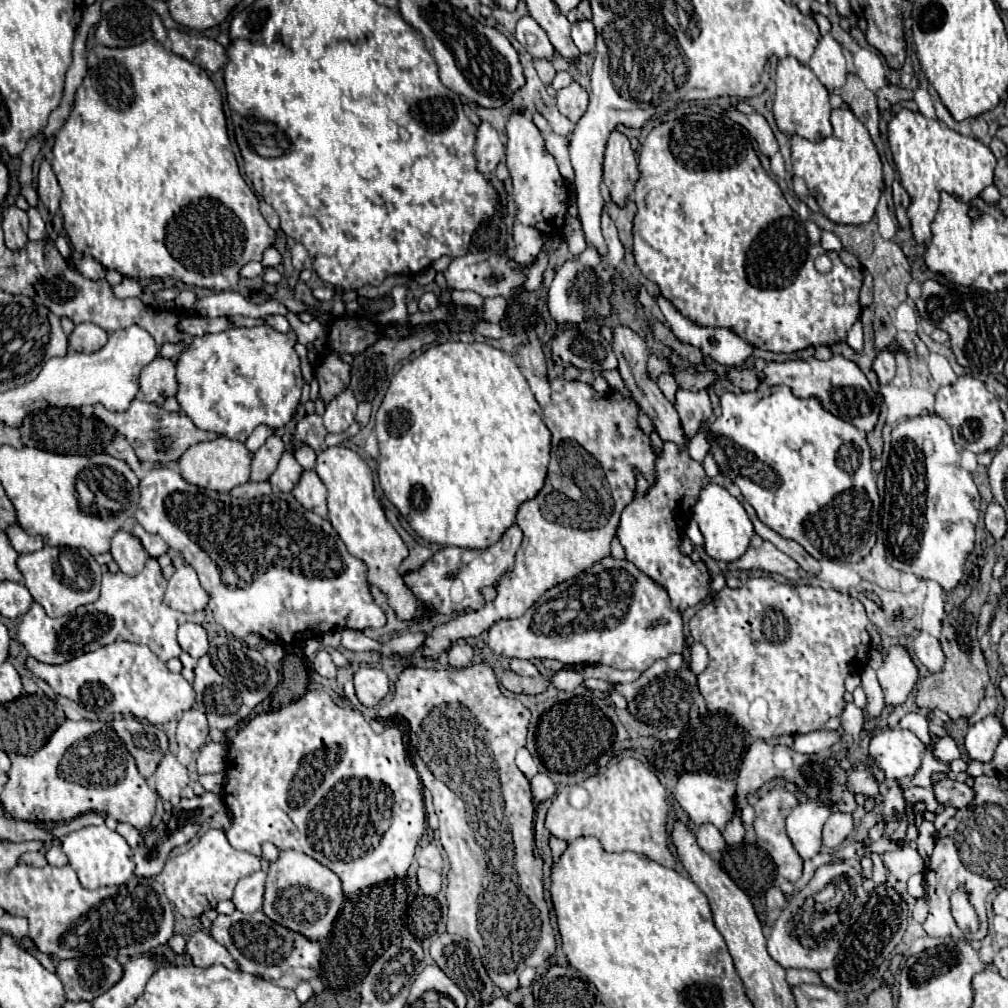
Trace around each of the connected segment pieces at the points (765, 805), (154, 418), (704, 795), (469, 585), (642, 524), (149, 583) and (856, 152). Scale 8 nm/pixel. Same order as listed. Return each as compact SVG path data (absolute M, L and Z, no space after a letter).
M776 787L776 789L772 789L770 793L766 793L766 795L756 803L756 807L754 807L754 809L756 809L754 829L756 829L758 839L762 839L764 849L770 853L770 857L772 857L772 861L774 861L778 873L780 873L784 879L792 881L792 883L802 877L802 859L800 859L800 855L796 853L796 849L792 847L792 843L790 843L790 839L788 839L788 835L786 835L784 821L786 821L788 813L790 813L796 805L798 805L798 801L796 801L796 797L794 797L792 793L788 793L788 791Z
M134 399L130 403L128 411L122 413L112 413L106 411L102 405L94 405L94 413L108 425L114 427L120 435L124 435L128 441L132 441L130 445L134 447L138 459L142 463L152 463L152 465L166 465L166 463L174 463L180 461L180 457L184 455L184 451L196 443L202 441L212 441L216 437L220 437L218 433L210 433L210 431L202 431L198 429L192 419L178 411L178 413L168 413L166 409L158 407L156 403L146 403L146 401L138 401Z
M686 773L678 779L674 797L696 827L700 827L704 823L712 823L718 831L724 831L726 823L734 817L736 785L732 781L722 781L708 773Z
M512 525L502 535L502 539L488 549L444 547L432 559L428 559L420 571L408 573L408 587L420 601L424 601L430 609L438 613L450 615L450 613L480 609L484 605L480 589L494 585L496 579L512 567L514 553L520 541L522 541L522 531L518 525Z
M664 443L664 455L656 459L656 475L658 475L658 481L656 481L654 487L648 487L646 479L642 479L638 475L638 493L640 495L622 511L616 537L620 539L622 547L626 549L626 559L632 561L644 575L654 579L668 593L674 611L684 613L686 609L696 607L700 601L704 601L712 593L708 567L702 561L694 563L688 555L684 555L680 551L680 541L682 541L680 527L686 521L684 519L684 499L696 499L698 497L700 489L702 489L702 477L706 477L706 475L704 475L702 465L692 461L688 451L678 449L674 443Z
M148 559L142 573L136 577L128 577L124 573L106 573L102 577L102 593L96 603L78 607L74 613L68 613L64 617L48 617L44 609L38 603L32 603L30 611L22 615L18 625L18 641L26 649L26 653L38 663L46 665L62 665L70 659L76 659L78 655L90 653L98 647L110 645L112 641L130 641L138 645L148 645L158 659L168 661L172 657L178 657L182 653L178 641L176 641L176 629L180 623L194 621L202 623L204 613L192 613L184 615L180 611L174 611L162 603L162 595L166 589L166 581L160 575L160 565L156 559Z
M834 109L832 111L832 127L834 127L834 133L820 143L810 143L808 139L798 137L798 135L792 137L792 171L796 177L806 181L810 195L818 201L822 213L830 221L842 223L842 225L868 223L874 217L874 209L876 209L878 199L880 199L882 189L884 189L880 155L878 155L876 145L872 143L870 135L868 135L866 127L854 117L854 113L850 109Z

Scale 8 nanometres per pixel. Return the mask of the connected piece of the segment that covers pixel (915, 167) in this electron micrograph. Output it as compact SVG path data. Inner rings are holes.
M910 109L898 111L888 123L888 145L892 149L902 187L912 199L907 215L918 243L928 243L932 237L930 225L938 209L940 191L956 195L968 203L976 199L984 187L992 185L996 157L990 147L976 137L964 137L962 133L948 129L938 119L926 119L922 113L914 113Z

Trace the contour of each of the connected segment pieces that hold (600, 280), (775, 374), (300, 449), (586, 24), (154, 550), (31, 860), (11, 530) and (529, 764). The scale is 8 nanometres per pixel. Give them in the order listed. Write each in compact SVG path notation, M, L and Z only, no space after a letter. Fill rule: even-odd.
M606 211L602 213L602 235L608 245L608 255L600 257L596 251L584 251L576 257L576 261L566 261L558 271L550 285L548 293L548 307L550 315L558 325L566 323L580 323L586 317L604 317L610 311L610 293L612 293L612 279L616 273L616 267L620 265L624 257L624 247L618 239L616 225L612 223L610 215Z
M834 355L828 361L784 361L784 363L766 363L762 369L762 383L766 385L788 385L796 397L808 399L816 397L826 411L832 415L838 415L840 419L846 419L848 423L854 423L860 431L868 433L874 429L878 421L878 397L870 387L870 381L866 375L856 367L856 363L844 359L842 355Z
M298 443L298 447L294 447L294 457L304 469L314 469L316 453L312 447L306 447L306 443Z
M576 21L572 23L572 39L580 53L592 53L594 51L594 39L596 31L590 21Z
M134 527L134 531L138 533L138 539L142 541L142 545L148 551L150 557L160 557L160 555L164 555L168 551L168 545L158 535L146 533L142 527Z
M36 851L36 853L24 853L20 857L20 861L26 863L26 865L30 865L30 867L44 867L46 865L46 857L40 851Z
M18 523L6 527L6 535L10 539L10 545L16 549L16 553L30 553L38 551L44 545L44 539L40 535L30 535L26 533Z
M522 749L522 753L516 755L516 765L518 769L526 775L526 777L532 777L538 773L533 757L528 753L528 749Z

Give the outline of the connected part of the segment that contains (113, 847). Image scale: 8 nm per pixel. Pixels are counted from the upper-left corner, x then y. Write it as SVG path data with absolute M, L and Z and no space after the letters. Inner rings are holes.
M106 825L84 827L80 831L68 833L62 841L62 851L66 853L70 865L74 867L82 887L86 887L86 889L98 889L104 885L122 885L134 873L132 849L116 831L108 829Z

